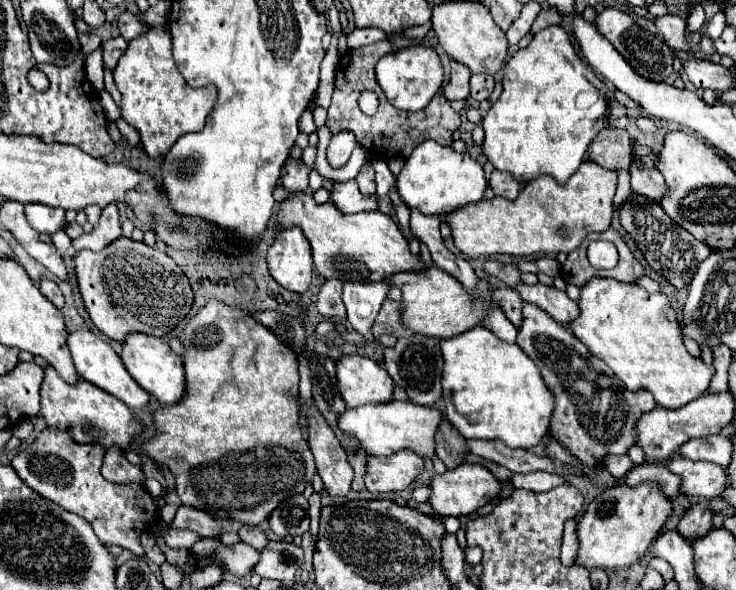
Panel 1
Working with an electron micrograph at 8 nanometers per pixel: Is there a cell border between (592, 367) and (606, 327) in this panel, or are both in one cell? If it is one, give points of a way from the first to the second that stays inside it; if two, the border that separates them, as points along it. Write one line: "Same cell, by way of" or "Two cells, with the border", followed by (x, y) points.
Two cells, with the border (569, 327), (572, 334), (577, 339), (583, 341), (585, 347), (588, 347), (593, 355), (603, 360), (614, 371), (614, 374), (624, 382), (626, 388)

